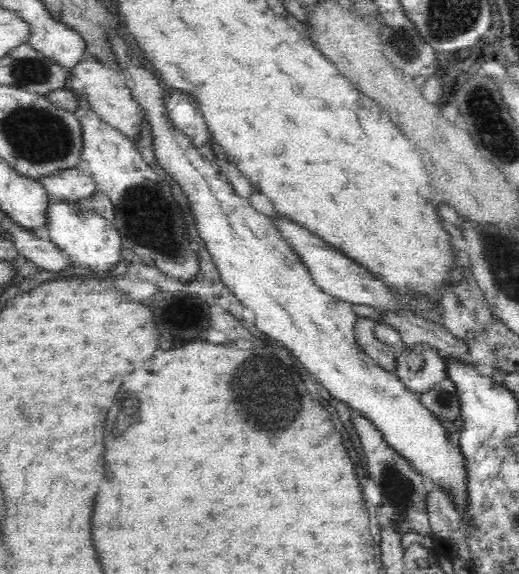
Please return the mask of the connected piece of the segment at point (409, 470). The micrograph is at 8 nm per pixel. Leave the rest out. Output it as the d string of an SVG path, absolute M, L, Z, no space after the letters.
M344 404L350 411L349 422L356 429L362 450L366 455L366 466L368 466L368 476L378 484L380 488L381 500L377 508L380 519L390 519L394 525L398 525L400 535L408 532L417 532L423 536L431 536L431 528L427 515L427 481L413 463L408 461L404 455L401 455L386 442L382 431L364 414L361 414L356 408Z

